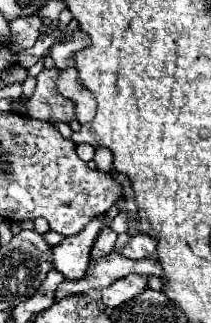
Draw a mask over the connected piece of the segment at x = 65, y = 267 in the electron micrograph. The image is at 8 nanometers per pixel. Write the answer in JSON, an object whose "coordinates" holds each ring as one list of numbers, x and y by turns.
{"coordinates":[[93,219,89,225,77,233,67,237,63,243,53,247,55,255,55,269,65,275,65,279,81,279,87,273,89,267,89,249,93,247,93,241,97,239,97,233,107,223,103,219]]}

